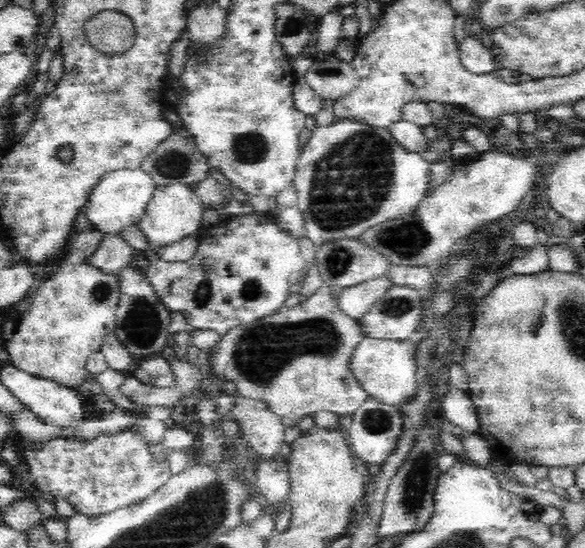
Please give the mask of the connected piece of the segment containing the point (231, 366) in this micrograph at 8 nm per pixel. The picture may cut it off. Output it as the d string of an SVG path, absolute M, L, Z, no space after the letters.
M325 283L292 309L283 306L274 311L273 315L229 330L220 336L216 347L210 348L208 373L224 381L236 383L236 393L240 397L262 400L270 412L280 417L284 429L298 425L300 419L306 415L313 417L321 411L337 416L354 413L369 398L348 368L348 359L352 357L352 351L364 335L357 321L345 315L339 308L335 292Z

